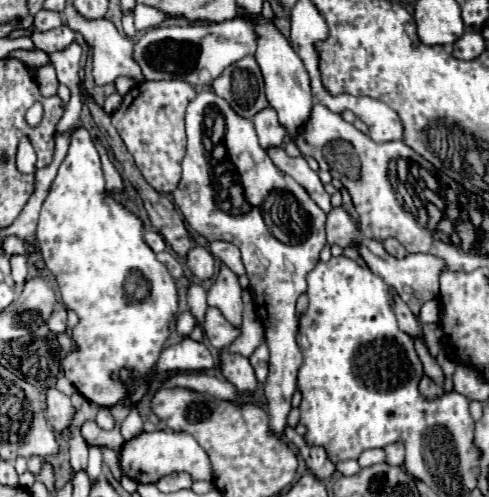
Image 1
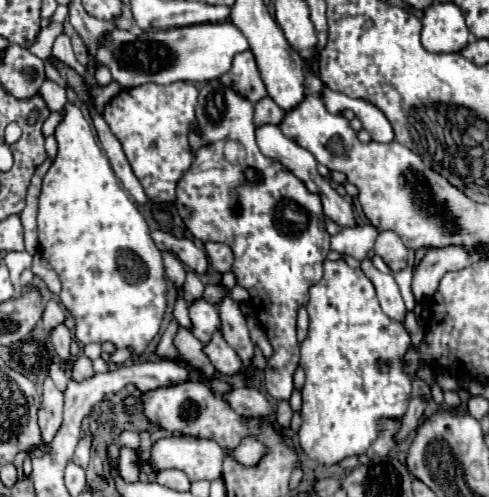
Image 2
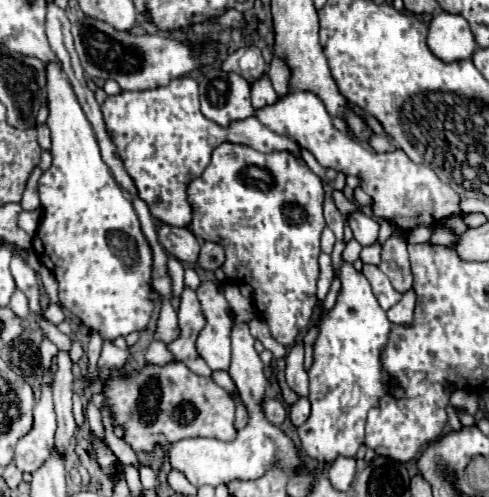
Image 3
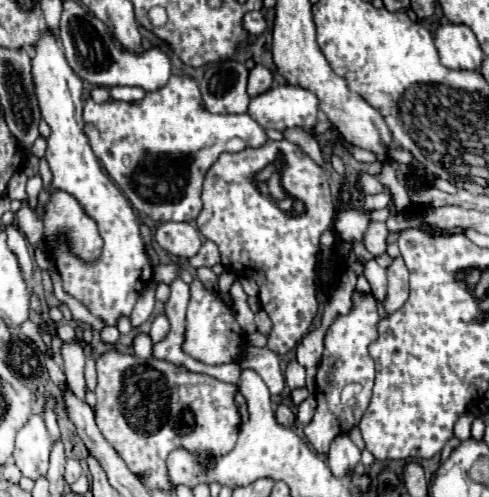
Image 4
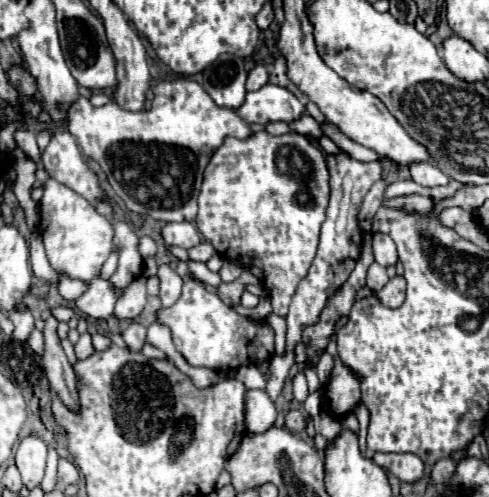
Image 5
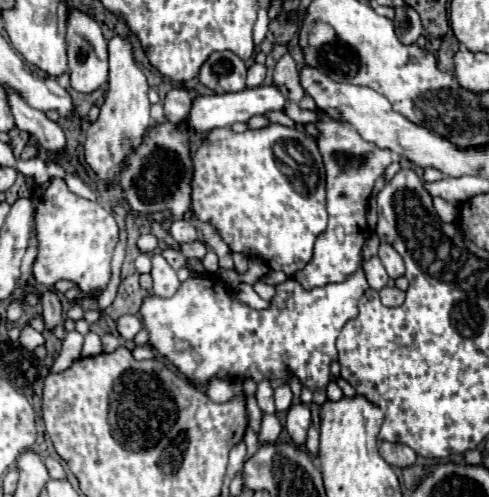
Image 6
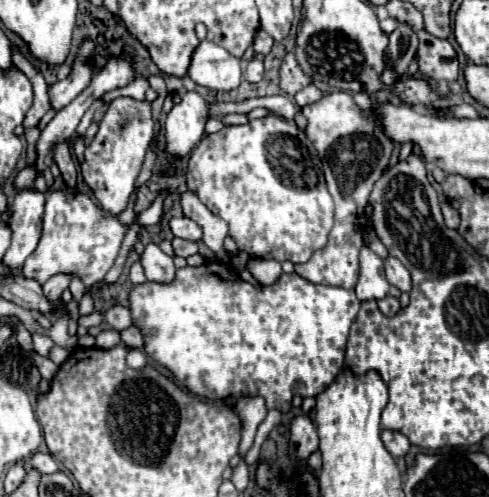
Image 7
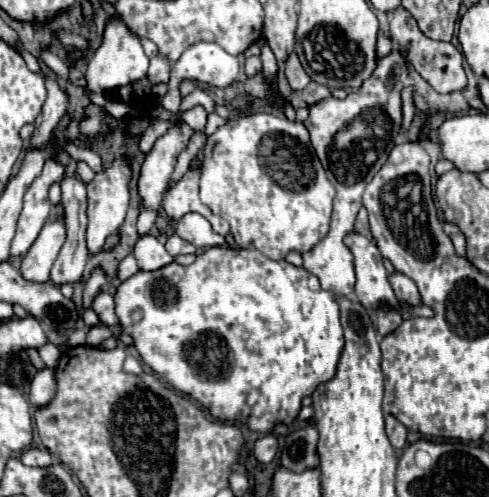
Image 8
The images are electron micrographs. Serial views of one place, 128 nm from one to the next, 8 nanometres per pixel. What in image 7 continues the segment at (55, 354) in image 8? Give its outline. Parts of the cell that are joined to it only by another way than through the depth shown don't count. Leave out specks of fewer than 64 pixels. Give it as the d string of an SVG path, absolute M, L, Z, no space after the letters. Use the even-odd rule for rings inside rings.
M34 334L34 336L32 336L32 340L34 340L34 350L36 350L38 354L42 354L42 356L48 356L48 354L50 354L50 350L52 350L54 342L52 342L48 336Z

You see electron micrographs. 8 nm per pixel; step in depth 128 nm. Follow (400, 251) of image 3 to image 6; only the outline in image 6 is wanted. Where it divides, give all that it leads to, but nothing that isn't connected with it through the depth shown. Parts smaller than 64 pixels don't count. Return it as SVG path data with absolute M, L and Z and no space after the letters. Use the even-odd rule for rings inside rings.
M382 288L380 290L380 300L384 306L400 306L404 304L404 292L398 288Z

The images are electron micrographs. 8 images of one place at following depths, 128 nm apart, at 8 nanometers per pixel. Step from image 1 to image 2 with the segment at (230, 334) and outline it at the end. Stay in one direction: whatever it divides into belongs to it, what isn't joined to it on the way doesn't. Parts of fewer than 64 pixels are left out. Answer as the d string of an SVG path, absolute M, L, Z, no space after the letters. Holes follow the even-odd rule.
M198 298L190 302L190 320L192 320L192 334L204 344L210 340L212 332L220 328L220 316L218 310L208 304L204 298Z

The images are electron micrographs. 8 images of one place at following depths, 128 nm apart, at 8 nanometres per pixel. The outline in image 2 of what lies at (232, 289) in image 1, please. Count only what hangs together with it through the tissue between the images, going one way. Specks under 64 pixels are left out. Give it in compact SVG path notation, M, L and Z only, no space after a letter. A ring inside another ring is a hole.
M226 296L220 306L218 306L218 314L220 314L220 320L222 320L222 334L224 334L224 340L236 350L236 354L240 356L242 360L242 366L244 366L244 372L252 366L252 360L254 360L254 342L250 338L250 332L248 332L248 326L246 326L246 320L240 312L240 306L238 302L234 302L230 296Z

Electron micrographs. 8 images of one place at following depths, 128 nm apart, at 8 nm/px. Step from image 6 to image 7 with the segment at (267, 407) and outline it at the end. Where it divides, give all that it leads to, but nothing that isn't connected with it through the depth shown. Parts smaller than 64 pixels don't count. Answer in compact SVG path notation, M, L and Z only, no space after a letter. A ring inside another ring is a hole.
M244 396L236 402L236 412L242 420L242 442L238 446L238 454L244 458L246 452L252 448L254 444L254 434L256 434L256 428L258 424L264 420L266 416L266 404L260 396L256 398L250 398L250 396Z

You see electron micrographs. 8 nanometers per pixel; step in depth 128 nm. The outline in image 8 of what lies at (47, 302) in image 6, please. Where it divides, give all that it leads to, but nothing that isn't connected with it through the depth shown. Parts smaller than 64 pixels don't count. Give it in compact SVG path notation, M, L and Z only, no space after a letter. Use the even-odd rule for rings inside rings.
M74 178L62 182L62 208L66 224L66 242L52 266L54 284L74 284L82 280L88 260L86 250L86 184Z

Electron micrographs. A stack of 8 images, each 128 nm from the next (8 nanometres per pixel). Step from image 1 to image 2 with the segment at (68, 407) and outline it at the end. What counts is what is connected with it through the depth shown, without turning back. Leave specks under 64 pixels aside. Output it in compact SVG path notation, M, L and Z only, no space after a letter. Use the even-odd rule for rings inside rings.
M48 376L44 380L44 394L38 410L38 424L44 442L52 442L54 434L58 432L62 424L62 406L64 406L64 394L54 386L52 378Z

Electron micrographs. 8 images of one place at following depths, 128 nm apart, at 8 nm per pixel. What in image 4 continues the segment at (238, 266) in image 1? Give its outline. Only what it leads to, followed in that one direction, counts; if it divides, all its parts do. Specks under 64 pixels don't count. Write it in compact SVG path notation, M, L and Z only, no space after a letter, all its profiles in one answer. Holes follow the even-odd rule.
M206 240L206 242L200 246L198 254L194 254L188 262L190 262L192 268L200 268L200 266L208 266L208 268L212 268L214 264L220 262L220 252L218 252L216 244L212 244L210 240Z

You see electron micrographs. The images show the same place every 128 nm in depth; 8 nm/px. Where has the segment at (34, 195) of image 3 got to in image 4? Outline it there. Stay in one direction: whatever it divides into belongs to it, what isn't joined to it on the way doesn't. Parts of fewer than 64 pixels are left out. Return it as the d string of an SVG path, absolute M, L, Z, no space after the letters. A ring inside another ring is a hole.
M16 172L8 182L8 196L26 200L26 180L28 180L28 176L24 172Z

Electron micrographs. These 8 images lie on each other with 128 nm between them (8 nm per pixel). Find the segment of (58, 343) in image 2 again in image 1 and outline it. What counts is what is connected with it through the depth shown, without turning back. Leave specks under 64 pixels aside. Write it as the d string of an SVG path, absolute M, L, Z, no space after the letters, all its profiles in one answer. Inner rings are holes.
M62 308L60 312L54 312L54 314L50 316L50 320L48 320L48 330L50 330L54 336L66 332L66 310L64 310L64 308Z

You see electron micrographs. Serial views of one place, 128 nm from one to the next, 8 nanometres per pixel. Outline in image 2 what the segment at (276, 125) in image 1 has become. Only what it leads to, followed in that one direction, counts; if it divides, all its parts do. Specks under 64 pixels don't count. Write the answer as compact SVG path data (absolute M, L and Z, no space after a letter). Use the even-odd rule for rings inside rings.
M262 98L254 104L254 124L280 124L280 120L284 118L284 110L270 98Z

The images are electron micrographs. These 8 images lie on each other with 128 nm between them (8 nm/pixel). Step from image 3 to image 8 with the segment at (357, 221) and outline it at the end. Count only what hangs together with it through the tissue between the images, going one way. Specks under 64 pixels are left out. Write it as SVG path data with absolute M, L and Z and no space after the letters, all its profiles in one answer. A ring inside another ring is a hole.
M396 272L396 274L390 276L390 284L392 284L394 294L396 294L396 298L398 298L400 302L406 302L406 304L410 304L410 306L420 306L420 304L422 304L420 292L418 292L416 284L414 284L408 276Z

